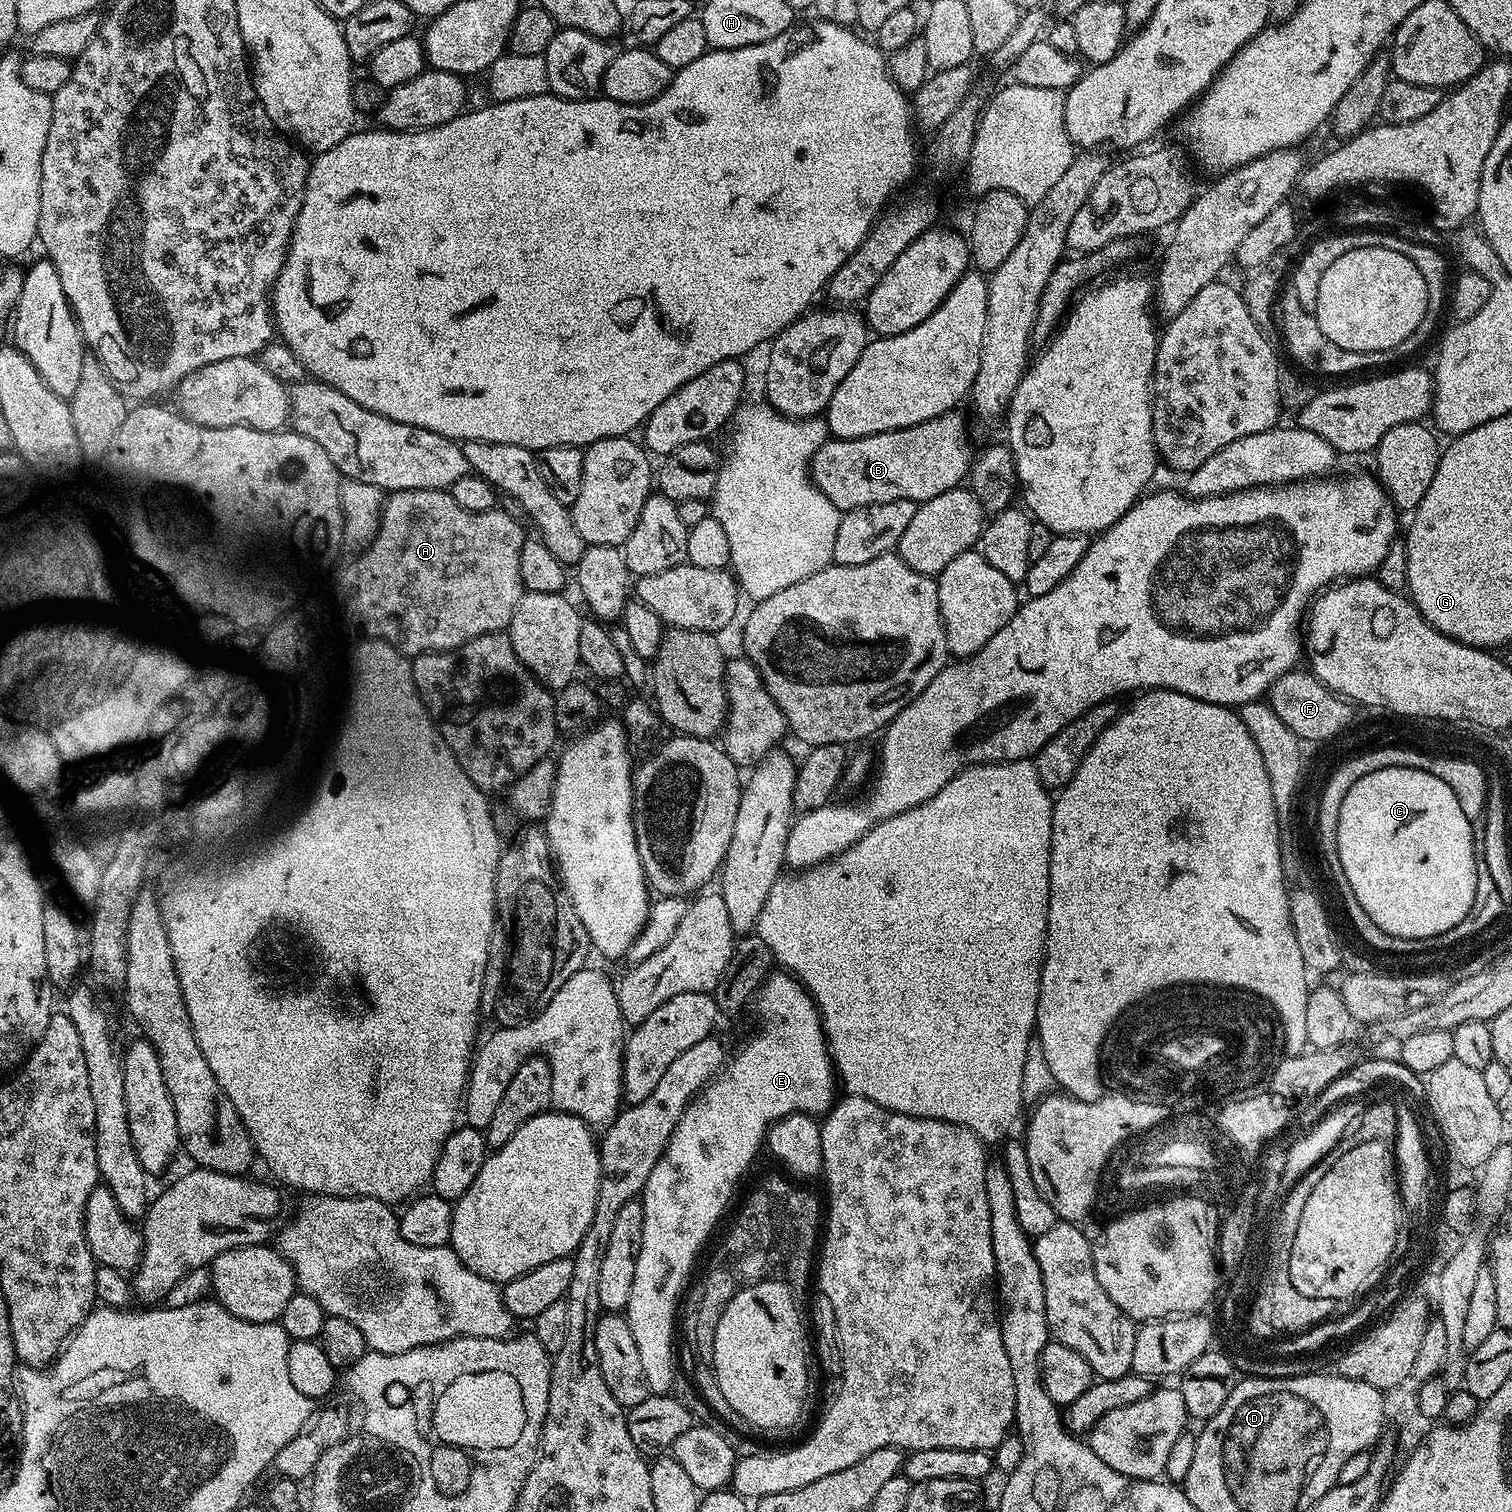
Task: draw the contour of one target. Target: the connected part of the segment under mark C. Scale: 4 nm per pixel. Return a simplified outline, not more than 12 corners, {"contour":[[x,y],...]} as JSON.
{"contour":[[1375,772],[1340,815],[1339,871],[1386,934],[1474,905],[1468,824],[1420,772]]}

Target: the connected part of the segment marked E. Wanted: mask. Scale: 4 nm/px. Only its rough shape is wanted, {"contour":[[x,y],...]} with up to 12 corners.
{"contour":[[773,971],[756,1033],[642,1193],[626,1319],[676,1380],[676,1303],[769,1127],[838,1096],[824,1021]]}

